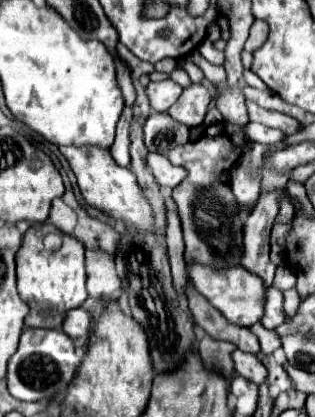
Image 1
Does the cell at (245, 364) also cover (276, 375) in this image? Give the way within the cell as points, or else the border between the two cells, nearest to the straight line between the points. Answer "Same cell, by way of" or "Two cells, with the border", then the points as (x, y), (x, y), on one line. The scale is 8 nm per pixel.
Two cells, with the border (258, 356), (260, 363), (262, 363), (262, 365), (264, 365), (265, 367), (265, 370), (267, 370), (267, 377), (265, 382)

